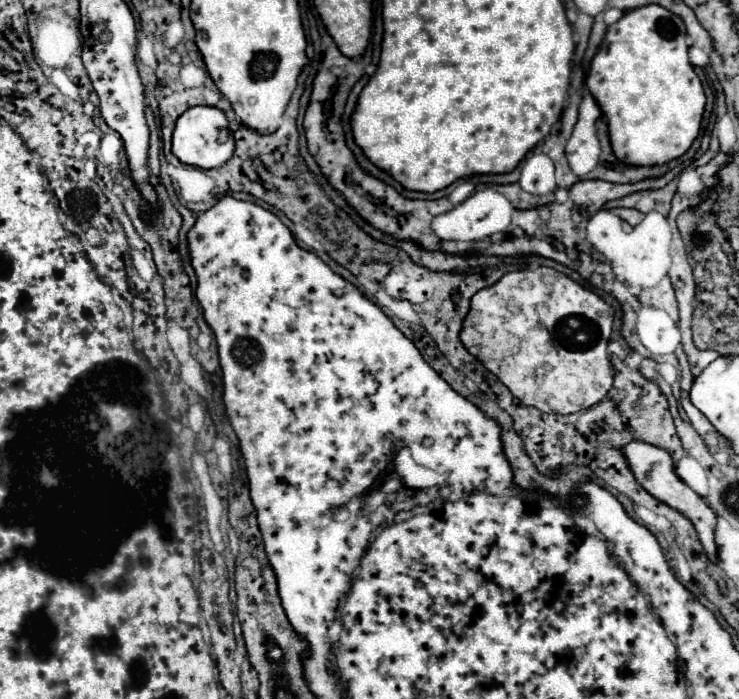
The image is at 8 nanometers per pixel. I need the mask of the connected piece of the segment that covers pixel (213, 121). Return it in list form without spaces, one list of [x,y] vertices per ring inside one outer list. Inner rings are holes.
[[[190,107],[184,111],[172,133],[172,153],[184,163],[200,169],[214,169],[224,165],[234,153],[234,141],[228,131],[226,115],[218,107]]]

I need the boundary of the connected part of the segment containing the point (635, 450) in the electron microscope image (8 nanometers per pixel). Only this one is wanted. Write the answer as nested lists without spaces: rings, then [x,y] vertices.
[[[632,441],[632,443],[628,443],[628,445],[624,447],[624,455],[626,455],[628,465],[630,465],[630,469],[634,471],[638,483],[640,483],[650,495],[654,495],[658,501],[662,501],[662,503],[674,507],[676,511],[684,513],[684,515],[694,523],[694,527],[696,527],[696,531],[698,531],[698,539],[700,539],[700,543],[702,543],[702,547],[704,547],[708,559],[710,559],[712,563],[718,563],[718,545],[716,545],[716,541],[714,541],[714,531],[716,531],[718,517],[716,517],[716,513],[710,509],[710,505],[674,473],[674,461],[672,461],[670,453],[664,451],[664,449],[660,449],[660,447],[648,445],[648,443]]]

